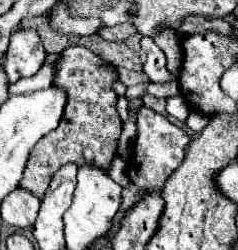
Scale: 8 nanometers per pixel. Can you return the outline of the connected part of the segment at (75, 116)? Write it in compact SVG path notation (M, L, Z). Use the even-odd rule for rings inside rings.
M68 47L62 51L62 59L56 63L58 75L54 85L60 85L68 93L68 105L64 109L64 117L60 125L44 135L28 155L28 165L24 169L24 177L20 179L20 187L30 191L40 201L50 187L54 173L66 163L76 163L78 167L90 163L104 171L110 169L110 163L116 155L116 143L122 131L122 121L116 113L118 95L110 89L116 81L114 67L104 63L86 47Z

